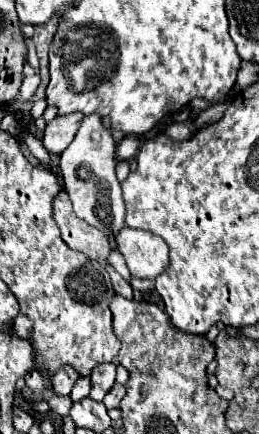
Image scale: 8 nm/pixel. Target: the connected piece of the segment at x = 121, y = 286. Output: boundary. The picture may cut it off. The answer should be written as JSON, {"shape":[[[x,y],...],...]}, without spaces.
{"shape":[[[107,268],[109,270],[109,276],[111,276],[111,284],[113,284],[113,288],[115,288],[115,294],[119,294],[119,296],[123,296],[123,298],[133,298],[133,288],[129,286],[129,282],[123,278],[123,276],[119,276],[113,268]]]}

